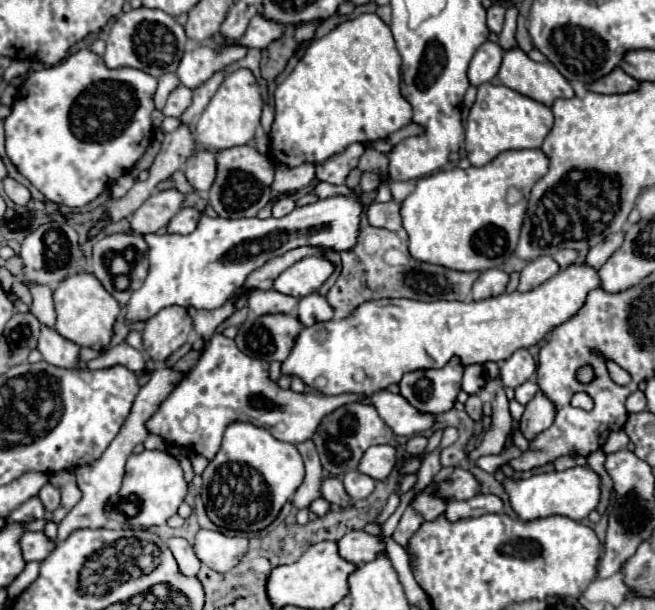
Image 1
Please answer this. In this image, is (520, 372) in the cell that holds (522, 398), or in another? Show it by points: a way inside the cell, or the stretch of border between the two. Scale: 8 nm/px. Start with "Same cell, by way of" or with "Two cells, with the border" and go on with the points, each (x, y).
Two cells, with the border (512, 391), (515, 388), (521, 386), (521, 384), (528, 382), (529, 380), (535, 380)

